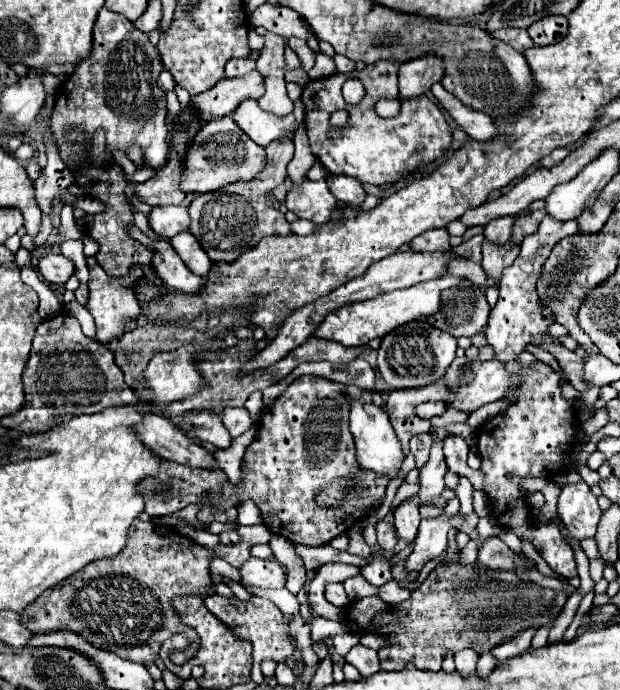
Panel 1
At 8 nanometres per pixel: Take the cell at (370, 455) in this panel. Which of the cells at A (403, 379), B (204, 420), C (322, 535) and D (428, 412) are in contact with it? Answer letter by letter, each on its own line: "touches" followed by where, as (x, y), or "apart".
A: apart
B: apart
C: touches (355, 442)
D: apart

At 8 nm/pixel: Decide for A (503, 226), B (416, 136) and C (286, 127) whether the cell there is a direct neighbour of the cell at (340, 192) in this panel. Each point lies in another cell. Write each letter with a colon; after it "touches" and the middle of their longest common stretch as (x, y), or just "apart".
A: apart
B: touches (348, 176)
C: apart

